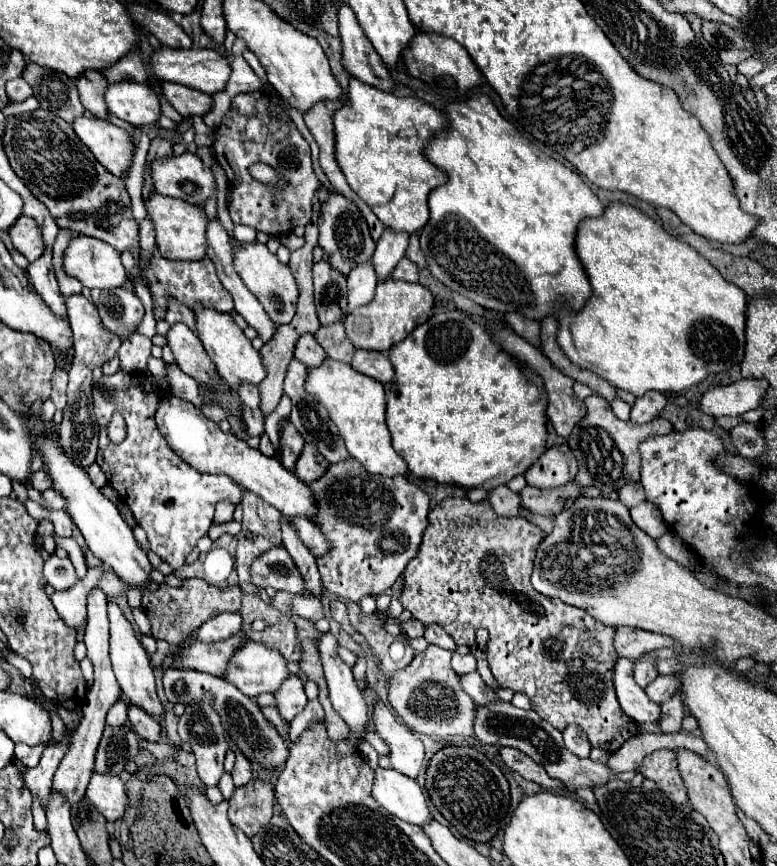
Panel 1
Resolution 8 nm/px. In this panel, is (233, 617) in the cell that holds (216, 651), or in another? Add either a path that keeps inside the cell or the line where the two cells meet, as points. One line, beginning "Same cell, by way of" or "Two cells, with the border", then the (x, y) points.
Two cells, with the border (196, 639), (199, 639), (201, 642), (208, 643), (218, 642), (230, 638), (234, 633), (237, 633), (241, 629)

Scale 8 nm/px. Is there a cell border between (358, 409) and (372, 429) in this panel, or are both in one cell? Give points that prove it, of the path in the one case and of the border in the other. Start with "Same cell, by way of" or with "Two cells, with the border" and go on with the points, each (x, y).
Same cell, by way of (361, 427)

